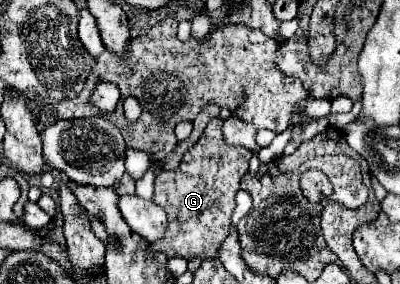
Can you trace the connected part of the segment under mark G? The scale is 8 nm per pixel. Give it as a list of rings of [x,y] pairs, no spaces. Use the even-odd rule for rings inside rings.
[[[214,118],[204,134],[200,136],[200,140],[184,154],[180,166],[176,170],[170,172],[160,172],[156,176],[156,190],[154,190],[154,202],[158,206],[162,206],[168,214],[168,228],[162,240],[158,240],[156,244],[152,244],[154,252],[164,252],[168,258],[174,256],[182,256],[186,260],[200,256],[200,258],[216,258],[218,256],[218,248],[222,244],[222,240],[228,236],[228,228],[230,228],[230,216],[234,212],[234,196],[240,190],[240,180],[242,176],[248,172],[248,162],[254,154],[248,148],[242,146],[230,146],[224,142],[222,136],[222,120]]]

